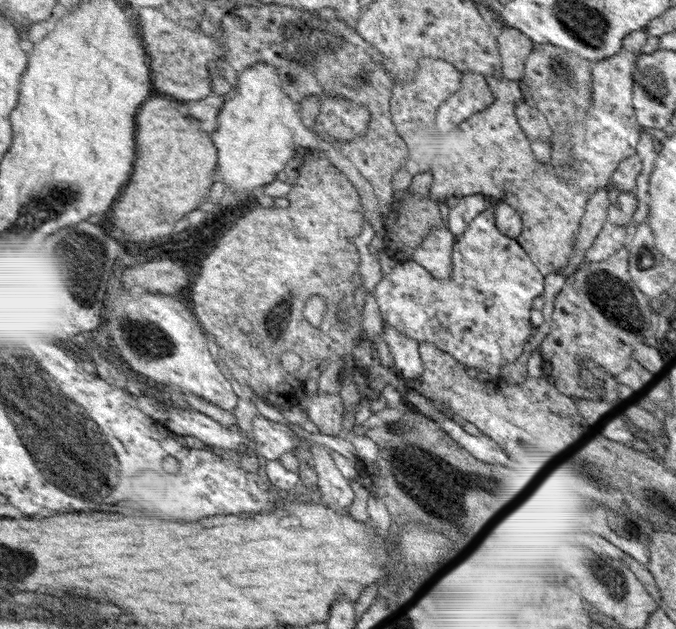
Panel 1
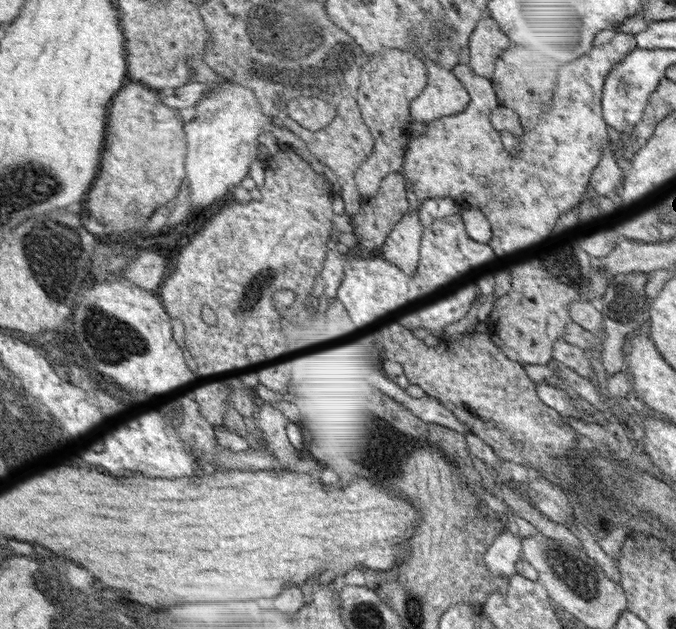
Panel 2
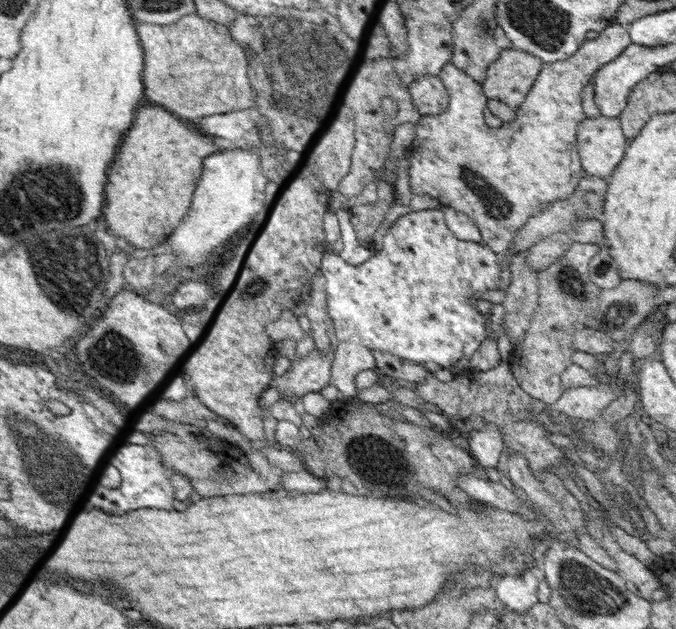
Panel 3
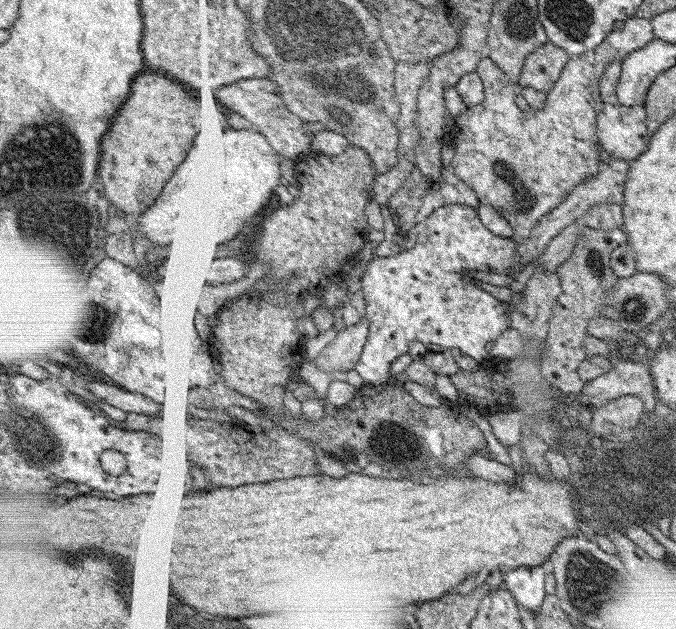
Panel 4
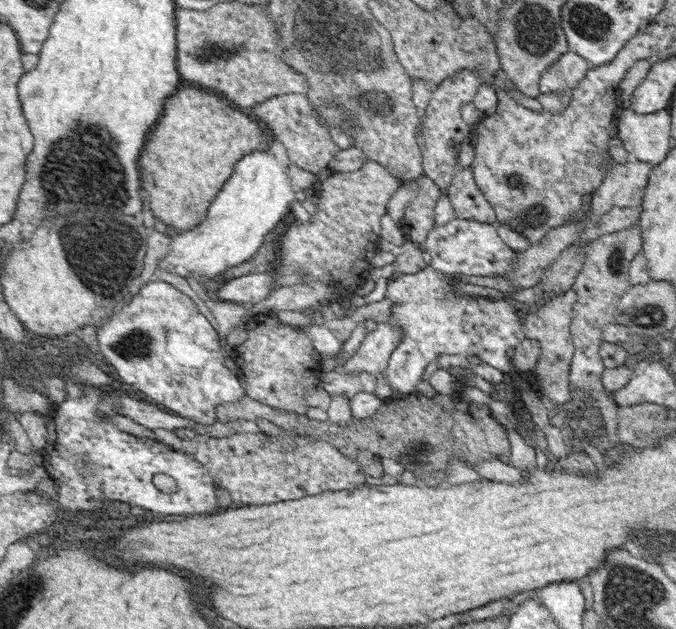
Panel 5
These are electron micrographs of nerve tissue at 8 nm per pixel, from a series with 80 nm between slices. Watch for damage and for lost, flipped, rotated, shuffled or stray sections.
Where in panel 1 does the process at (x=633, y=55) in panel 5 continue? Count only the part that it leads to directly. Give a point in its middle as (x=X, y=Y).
(x=489, y=155)

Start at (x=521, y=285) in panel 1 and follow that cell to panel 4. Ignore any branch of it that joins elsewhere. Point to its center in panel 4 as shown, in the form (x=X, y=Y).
(x=421, y=296)

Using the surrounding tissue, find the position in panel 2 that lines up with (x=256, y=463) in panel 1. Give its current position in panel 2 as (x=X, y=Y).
(x=209, y=429)

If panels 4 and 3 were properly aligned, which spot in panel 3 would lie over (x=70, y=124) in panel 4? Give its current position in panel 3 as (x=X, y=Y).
(x=67, y=152)

